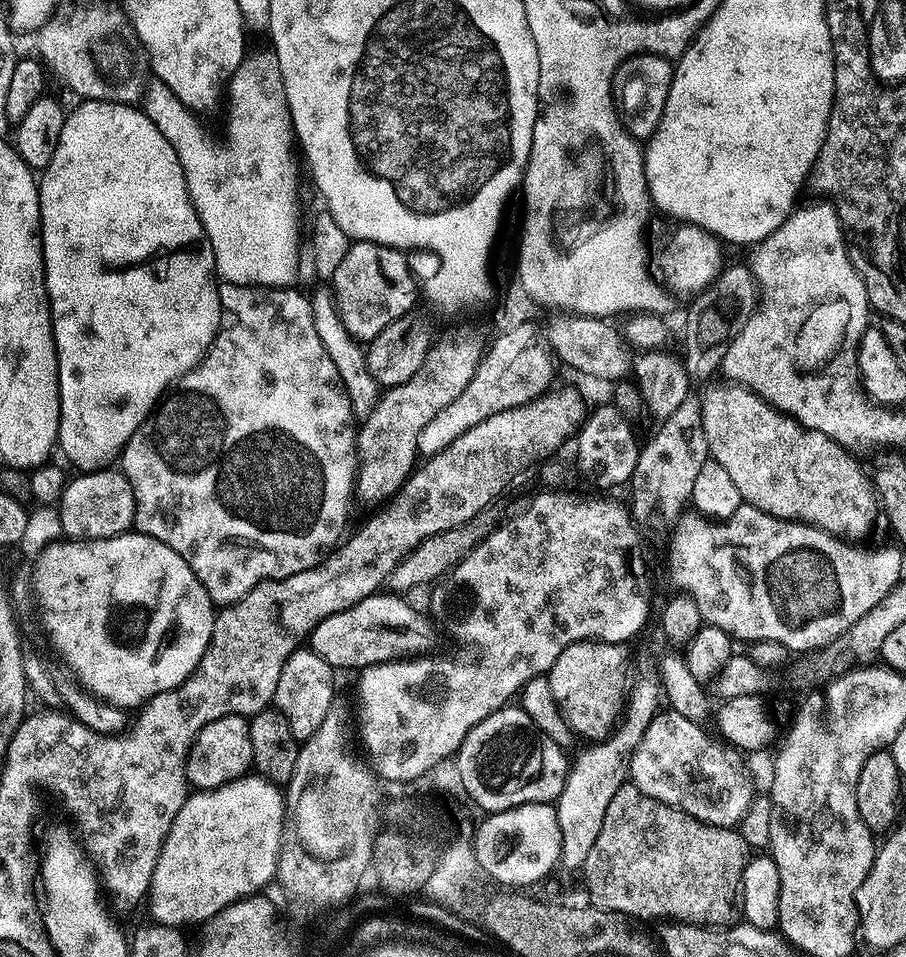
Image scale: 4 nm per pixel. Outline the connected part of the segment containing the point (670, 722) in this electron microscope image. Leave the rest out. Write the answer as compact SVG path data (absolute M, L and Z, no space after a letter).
M671 710L657 712L634 750L628 774L642 794L658 802L666 802L707 824L736 828L754 803L752 780L740 762L741 755L734 750L727 752L704 731L690 718L682 718L682 714Z

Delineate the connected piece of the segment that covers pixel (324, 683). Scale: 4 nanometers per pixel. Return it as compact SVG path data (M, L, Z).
M301 646L290 654L290 658L286 658L282 674L278 674L274 707L284 715L286 722L290 722L290 730L298 742L311 738L318 726L322 726L322 718L326 718L328 711L333 708L336 684L332 681L332 674L334 668L311 647Z

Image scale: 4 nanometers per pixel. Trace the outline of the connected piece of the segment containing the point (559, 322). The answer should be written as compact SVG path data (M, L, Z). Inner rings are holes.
M560 314L557 317L546 328L546 338L553 348L555 359L561 365L569 364L574 371L581 372L584 376L593 376L596 380L612 380L611 382L623 381L633 371L633 353L621 329L612 325L615 323L598 316Z

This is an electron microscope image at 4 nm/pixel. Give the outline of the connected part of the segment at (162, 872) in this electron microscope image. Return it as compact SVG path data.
M249 774L241 776L230 783L223 784L222 787L207 790L198 790L191 793L184 800L181 810L175 815L175 820L171 824L170 832L163 842L163 848L159 852L158 863L154 866L154 875L151 878L151 886L148 888L146 897L146 905L150 910L149 916L155 923L166 925L168 927L182 928L184 924L205 923L212 917L222 911L224 907L239 900L239 898L247 898L247 896L257 895L264 890L264 886L275 879L277 862L280 859L280 846L282 842L282 828L284 826L285 817L285 799L281 789L265 779L259 774Z

